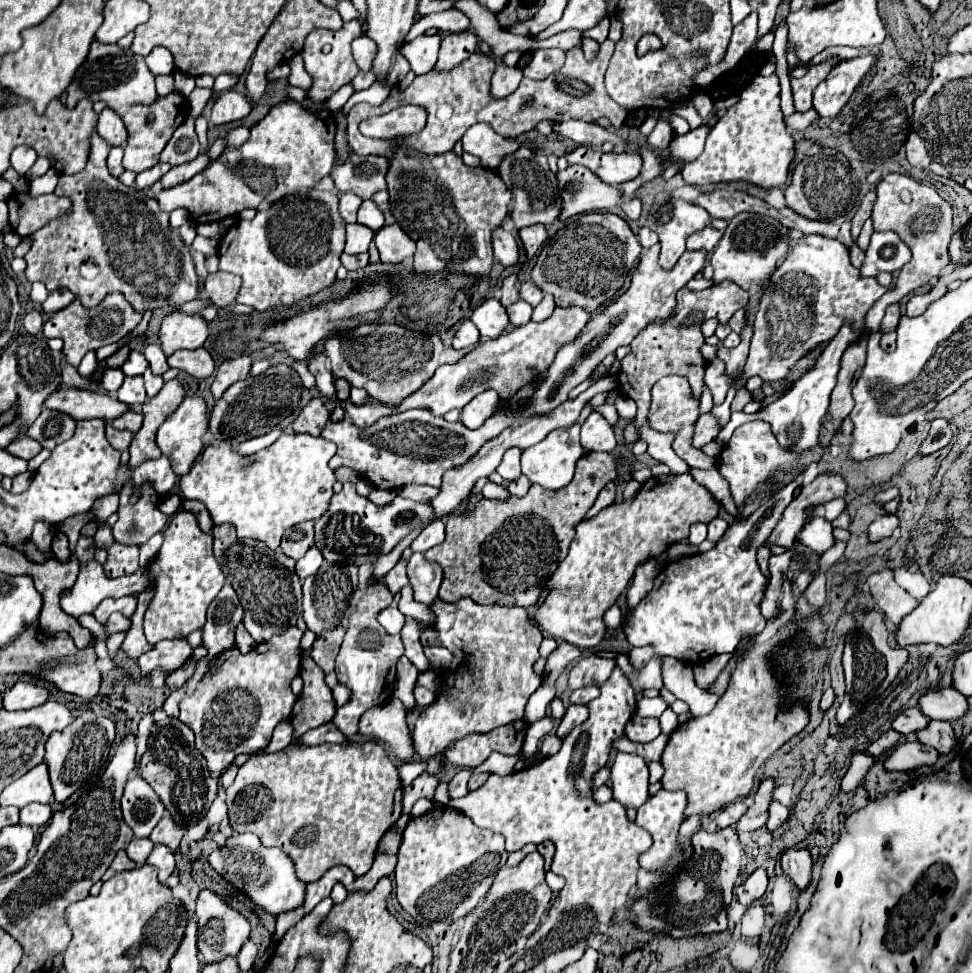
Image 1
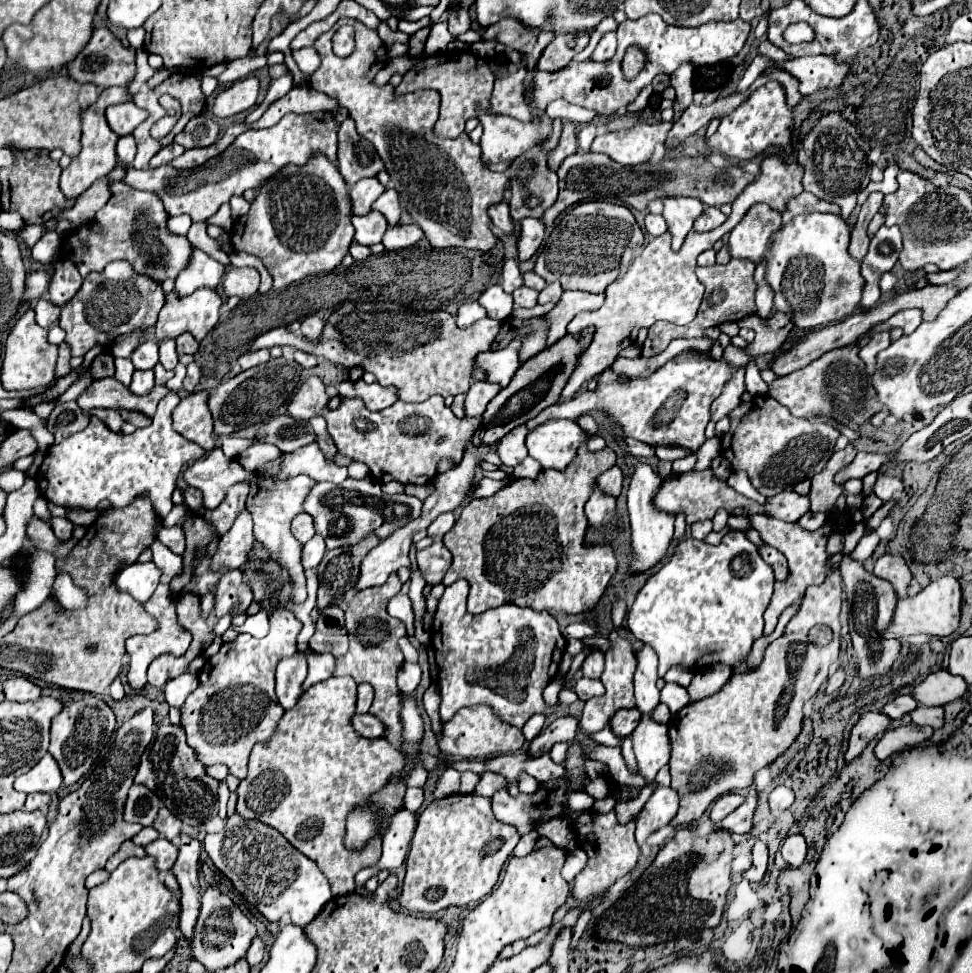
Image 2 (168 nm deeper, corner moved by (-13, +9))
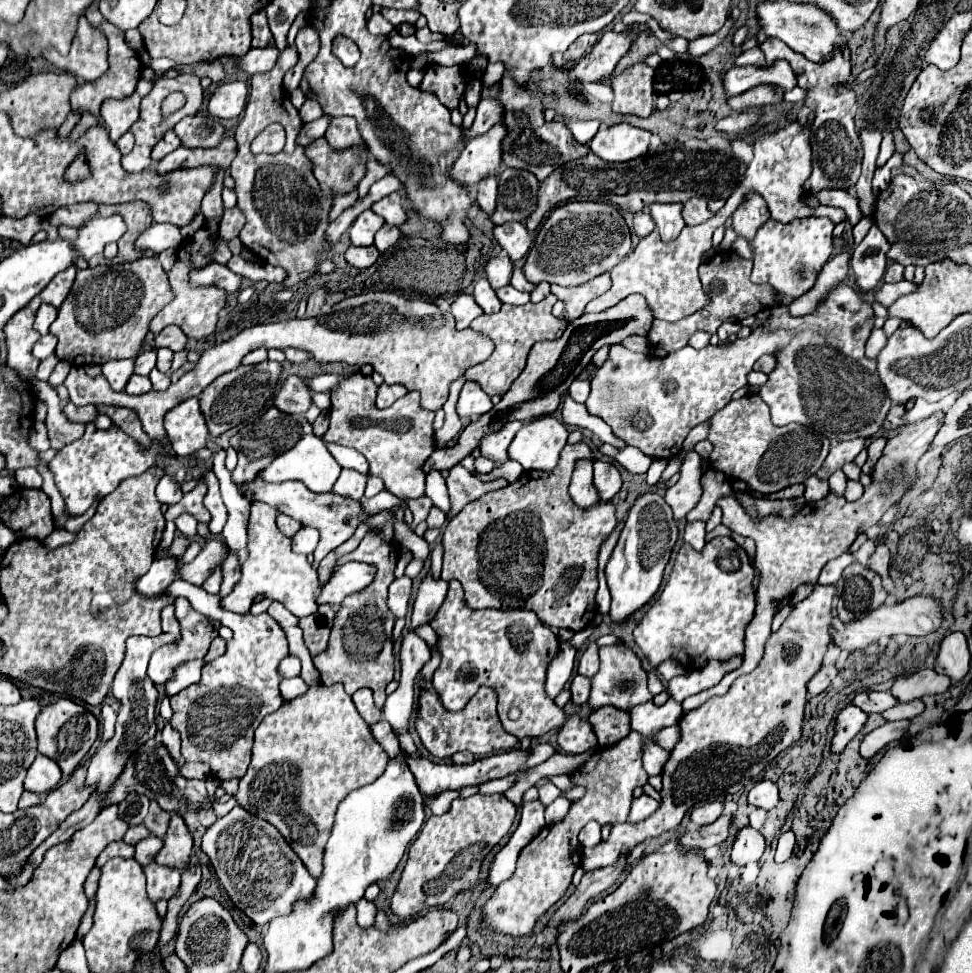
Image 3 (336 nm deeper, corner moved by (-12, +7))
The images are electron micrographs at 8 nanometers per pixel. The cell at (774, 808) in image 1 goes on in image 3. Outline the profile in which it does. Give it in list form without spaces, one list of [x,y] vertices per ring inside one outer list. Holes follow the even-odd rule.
[[[759,781],[751,787],[751,791],[747,793],[747,801],[759,809],[773,809],[777,803],[779,803],[779,791],[777,791],[777,785],[773,781]]]

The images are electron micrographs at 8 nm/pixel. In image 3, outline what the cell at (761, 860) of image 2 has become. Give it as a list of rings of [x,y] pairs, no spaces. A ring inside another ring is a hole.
[[[743,827],[735,841],[733,841],[733,849],[731,849],[731,861],[735,865],[747,865],[751,861],[759,861],[761,855],[765,851],[765,839],[759,831],[755,831],[753,827]]]

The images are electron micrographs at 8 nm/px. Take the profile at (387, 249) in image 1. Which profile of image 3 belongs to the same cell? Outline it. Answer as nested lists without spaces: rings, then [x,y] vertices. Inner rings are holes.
[[[385,223],[385,225],[377,231],[377,235],[375,235],[375,247],[383,253],[383,251],[387,251],[391,245],[395,245],[395,243],[399,241],[399,237],[401,237],[399,229]]]

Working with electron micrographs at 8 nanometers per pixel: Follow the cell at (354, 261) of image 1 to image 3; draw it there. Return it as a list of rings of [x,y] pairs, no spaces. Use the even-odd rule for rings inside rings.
[[[351,245],[347,251],[345,251],[345,261],[357,269],[365,269],[365,267],[371,267],[379,257],[379,251],[375,245],[369,245],[369,247],[355,247]]]

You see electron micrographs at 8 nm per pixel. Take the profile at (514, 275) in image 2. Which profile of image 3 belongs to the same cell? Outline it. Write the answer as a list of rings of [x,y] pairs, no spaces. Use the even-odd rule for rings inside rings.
[[[501,251],[497,257],[491,257],[485,263],[485,277],[491,283],[493,289],[499,289],[503,285],[509,285],[509,275],[513,271],[511,259]]]

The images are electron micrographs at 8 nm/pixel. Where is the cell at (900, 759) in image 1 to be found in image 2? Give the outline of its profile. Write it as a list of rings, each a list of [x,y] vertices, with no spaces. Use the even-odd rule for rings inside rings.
[[[906,725],[906,727],[898,727],[898,729],[888,729],[884,733],[884,737],[878,741],[876,745],[876,757],[880,761],[892,757],[894,753],[904,751],[906,747],[916,747],[922,741],[928,741],[932,737],[934,729],[932,727],[920,727],[920,725]]]

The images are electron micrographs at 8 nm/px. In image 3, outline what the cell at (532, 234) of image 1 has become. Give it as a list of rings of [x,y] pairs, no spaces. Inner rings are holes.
[[[511,221],[505,225],[495,225],[493,237],[501,245],[501,249],[511,257],[511,261],[519,261],[521,257],[525,257],[533,243],[527,227],[517,221]]]

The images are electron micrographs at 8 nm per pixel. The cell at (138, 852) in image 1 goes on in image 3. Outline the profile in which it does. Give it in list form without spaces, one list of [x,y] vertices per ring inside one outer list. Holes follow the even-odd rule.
[[[135,825],[135,827],[129,827],[129,829],[127,829],[127,833],[125,833],[123,841],[125,841],[125,843],[129,843],[129,845],[135,845],[137,841],[145,839],[147,835],[149,835],[149,831],[147,831],[147,827],[145,827],[145,825]]]

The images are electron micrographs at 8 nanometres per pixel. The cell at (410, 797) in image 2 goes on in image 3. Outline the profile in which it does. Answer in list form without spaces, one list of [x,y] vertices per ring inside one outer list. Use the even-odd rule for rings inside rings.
[[[443,791],[441,795],[433,797],[433,799],[427,799],[427,807],[435,813],[435,815],[443,815],[445,811],[449,811],[453,799],[459,797],[459,791]]]

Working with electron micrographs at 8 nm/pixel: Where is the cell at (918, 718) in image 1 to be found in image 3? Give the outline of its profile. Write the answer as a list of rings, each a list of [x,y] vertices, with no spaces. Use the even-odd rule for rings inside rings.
[[[867,689],[867,691],[859,691],[859,693],[853,697],[851,703],[853,703],[855,707],[859,707],[861,711],[865,711],[865,713],[881,713],[881,711],[893,707],[897,701],[895,701],[893,695],[889,695],[889,693],[881,693],[881,691],[871,691],[871,689]]]

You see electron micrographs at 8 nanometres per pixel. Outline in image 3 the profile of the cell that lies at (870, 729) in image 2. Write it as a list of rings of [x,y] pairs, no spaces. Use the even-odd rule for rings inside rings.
[[[853,705],[843,707],[835,719],[835,735],[831,739],[831,751],[841,753],[845,745],[861,731],[865,721],[867,721],[867,713],[863,713],[859,707]]]

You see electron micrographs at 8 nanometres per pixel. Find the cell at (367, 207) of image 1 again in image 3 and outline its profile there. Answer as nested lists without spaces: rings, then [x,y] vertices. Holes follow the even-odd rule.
[[[391,193],[391,195],[383,197],[383,199],[379,199],[377,203],[371,205],[371,209],[373,209],[377,215],[381,215],[389,225],[399,227],[399,225],[403,225],[403,223],[407,221],[407,215],[405,215],[405,209],[403,209],[403,205],[401,205],[399,193]]]

